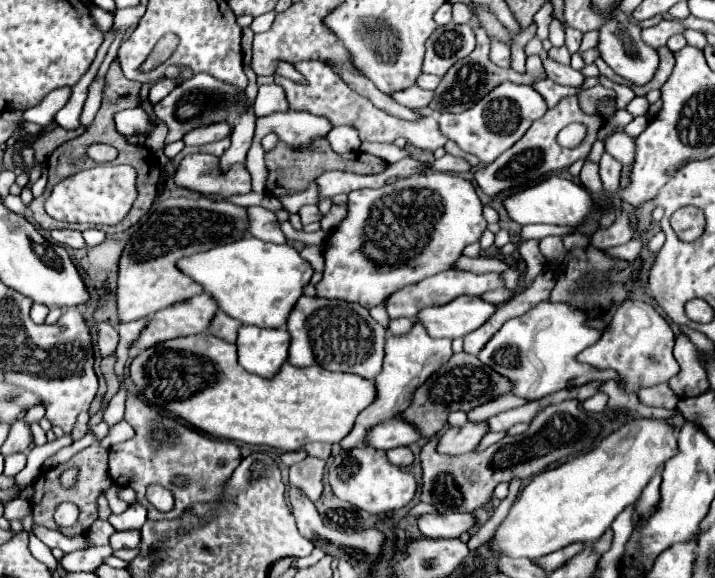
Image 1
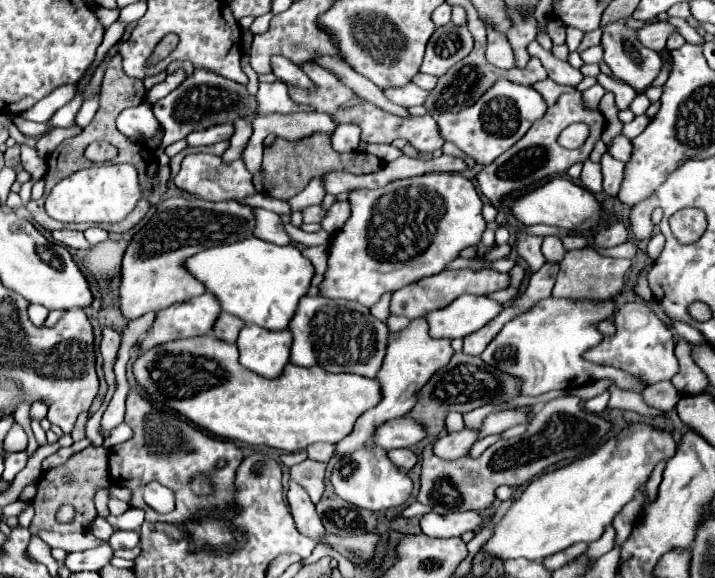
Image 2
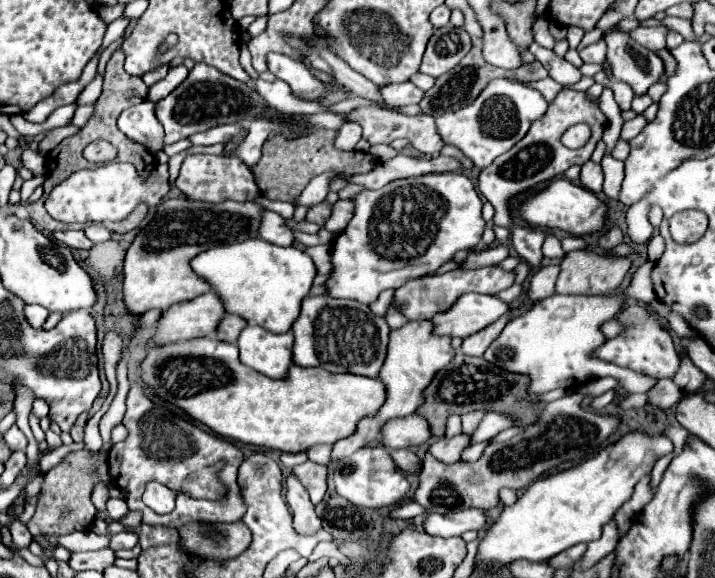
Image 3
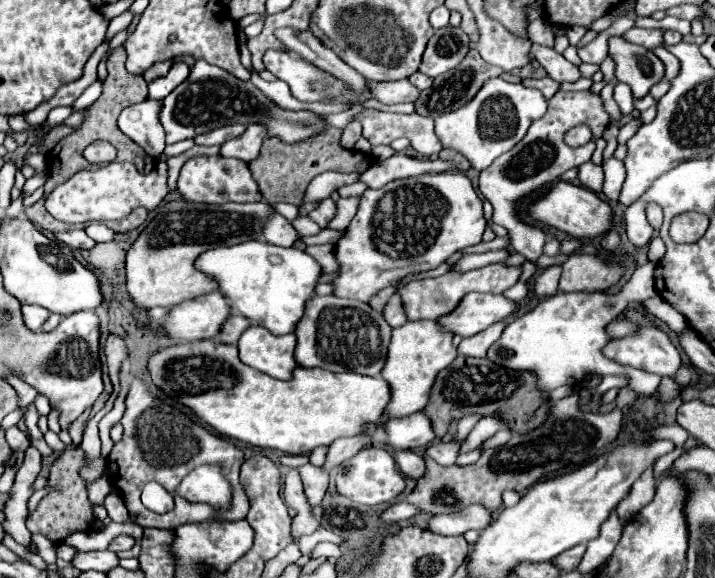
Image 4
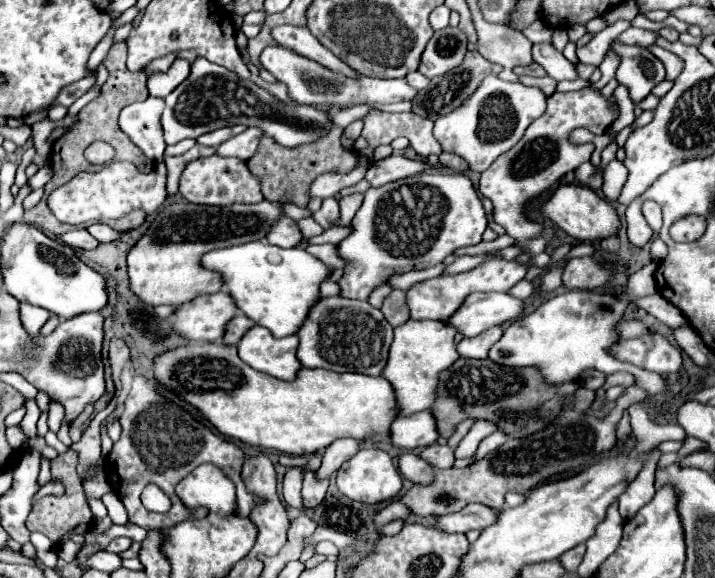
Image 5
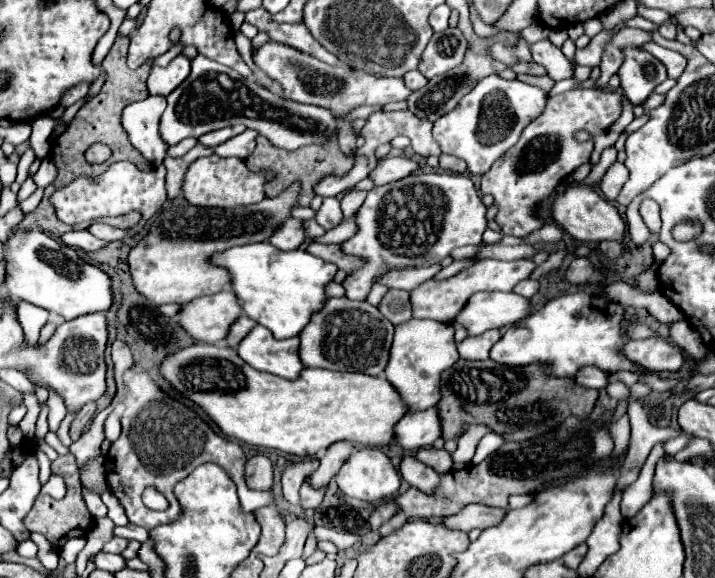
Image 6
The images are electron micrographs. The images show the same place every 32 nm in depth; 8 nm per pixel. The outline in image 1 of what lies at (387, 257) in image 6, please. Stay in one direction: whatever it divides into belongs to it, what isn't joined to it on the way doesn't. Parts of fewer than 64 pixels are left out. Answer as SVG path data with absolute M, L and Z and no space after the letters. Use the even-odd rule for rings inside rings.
M426 172L420 176L396 180L376 190L354 190L348 194L346 220L336 230L332 230L326 240L326 268L324 278L316 286L318 296L358 302L364 308L372 308L396 290L448 270L468 244L480 240L484 230L486 220L482 216L482 202L472 182L458 174Z

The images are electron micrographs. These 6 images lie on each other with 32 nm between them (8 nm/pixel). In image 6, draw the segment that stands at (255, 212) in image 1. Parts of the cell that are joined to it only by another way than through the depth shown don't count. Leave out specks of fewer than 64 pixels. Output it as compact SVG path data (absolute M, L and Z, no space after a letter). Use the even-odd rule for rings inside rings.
M290 218L286 220L270 238L270 242L280 248L280 250L296 250L306 242L306 232L304 232L304 224L302 220Z

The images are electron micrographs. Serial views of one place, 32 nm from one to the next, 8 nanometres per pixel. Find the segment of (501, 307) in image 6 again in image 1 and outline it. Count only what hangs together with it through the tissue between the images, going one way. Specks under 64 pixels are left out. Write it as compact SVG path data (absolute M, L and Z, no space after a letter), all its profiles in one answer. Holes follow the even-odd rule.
M458 296L450 304L438 308L424 308L418 320L426 326L432 338L464 338L472 330L480 328L494 312L496 304L490 304L478 296Z

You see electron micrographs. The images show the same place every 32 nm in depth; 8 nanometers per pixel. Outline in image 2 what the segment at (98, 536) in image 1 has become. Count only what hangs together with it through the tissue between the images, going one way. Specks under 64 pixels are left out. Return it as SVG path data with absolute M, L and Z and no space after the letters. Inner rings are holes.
M96 518L96 520L92 522L90 530L92 530L92 534L94 534L96 538L102 538L105 542L108 542L110 536L114 532L112 526L110 526L104 518Z

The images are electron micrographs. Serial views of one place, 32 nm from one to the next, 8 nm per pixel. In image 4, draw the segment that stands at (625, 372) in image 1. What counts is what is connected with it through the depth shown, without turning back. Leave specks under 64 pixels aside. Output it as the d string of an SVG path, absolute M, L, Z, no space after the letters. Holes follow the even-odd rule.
M638 310L628 312L628 318L640 324L640 332L634 334L634 336L628 336L628 338L612 340L604 348L604 354L608 358L620 362L620 364L628 364L628 366L634 366L634 368L640 368L640 370L646 370L646 372L652 372L652 374L658 374L658 376L674 376L678 372L678 368L682 366L682 360L680 360L680 352L670 342L670 338L664 332L660 332L654 324L644 320L644 316L640 316Z

